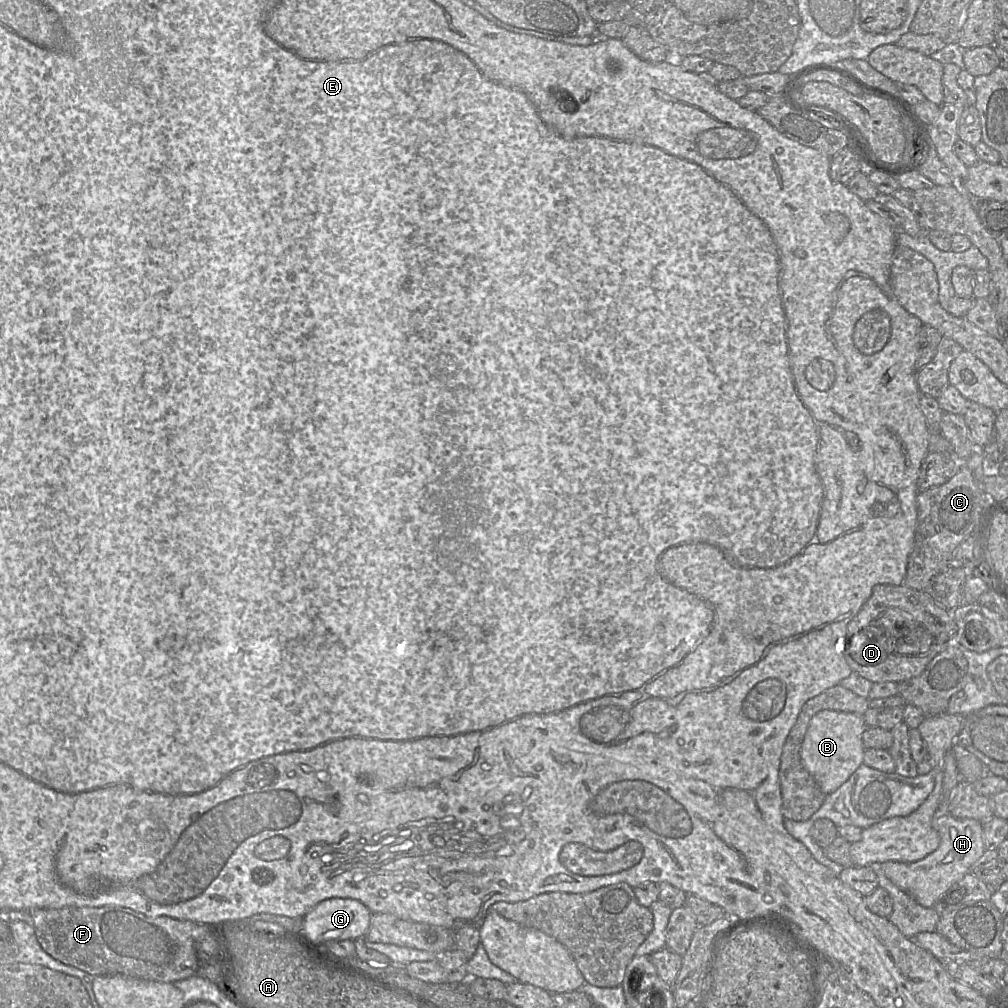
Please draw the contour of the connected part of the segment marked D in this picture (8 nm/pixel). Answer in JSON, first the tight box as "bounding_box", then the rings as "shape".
{"bounding_box":[845,584,957,683],"shape":[[[878,584],[848,624],[845,659],[852,671],[872,683],[900,683],[919,676],[937,654],[955,642],[956,633],[957,625],[952,612],[937,603],[928,592],[909,588],[905,584]]]}

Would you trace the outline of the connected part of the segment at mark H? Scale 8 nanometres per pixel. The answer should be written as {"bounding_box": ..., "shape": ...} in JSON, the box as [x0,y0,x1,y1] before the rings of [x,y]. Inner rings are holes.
{"bounding_box":[882,808,986,908],"shape":[[[938,808],[932,826],[940,836],[940,844],[934,852],[912,863],[896,861],[882,863],[886,877],[926,908],[933,908],[955,883],[970,872],[975,862],[986,851],[983,841],[983,823],[977,820],[957,819],[949,813],[940,813]]]}

